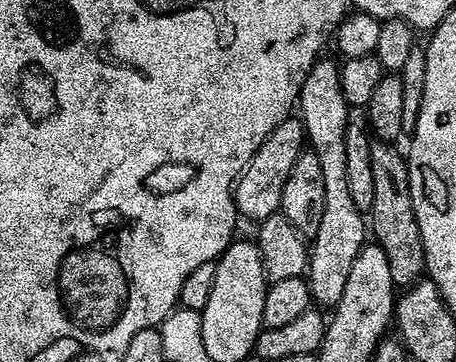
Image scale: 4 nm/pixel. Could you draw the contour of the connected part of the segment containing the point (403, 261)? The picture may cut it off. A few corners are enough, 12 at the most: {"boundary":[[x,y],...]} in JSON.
{"boundary":[[373,142],[370,231],[397,288],[413,287],[426,253],[408,160]]}

